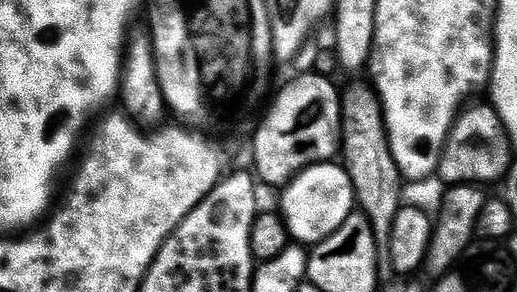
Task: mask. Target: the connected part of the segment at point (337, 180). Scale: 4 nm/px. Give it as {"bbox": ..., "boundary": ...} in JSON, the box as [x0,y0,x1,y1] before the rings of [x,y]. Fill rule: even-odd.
{"bbox":[281,161,356,245],"boundary":[[[334,161],[306,167],[286,184],[281,195],[281,217],[290,230],[291,240],[298,245],[322,243],[332,237],[332,233],[336,233],[336,229],[340,229],[340,225],[344,225],[344,221],[348,221],[348,217],[356,211],[352,181],[345,166]]]}

